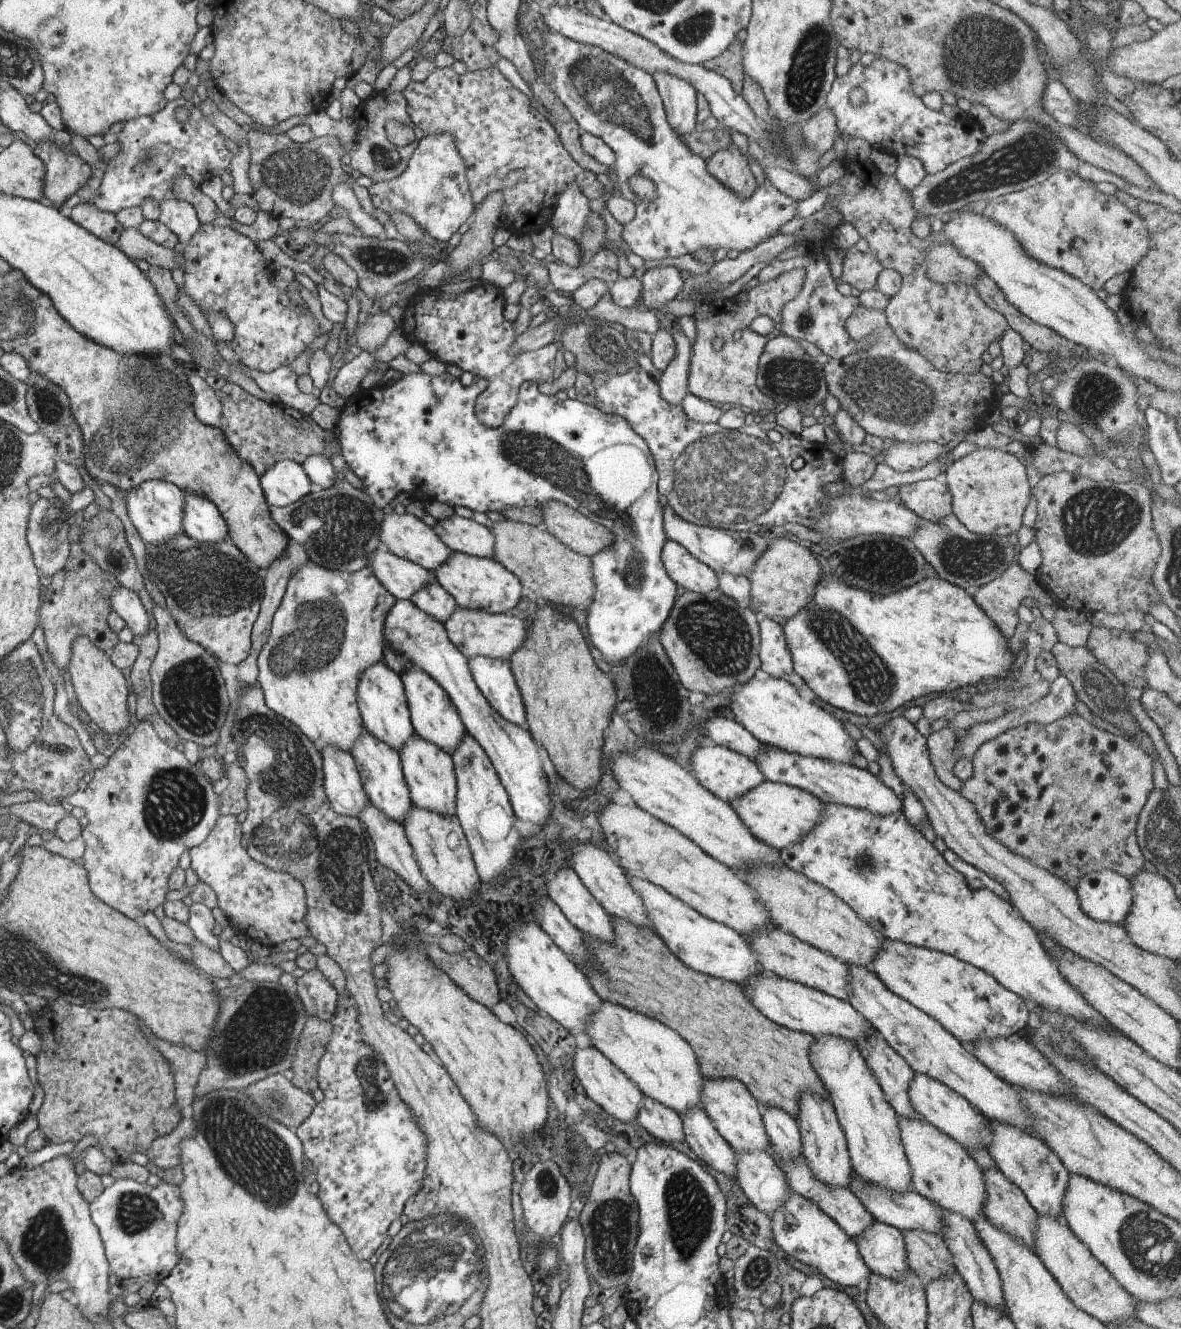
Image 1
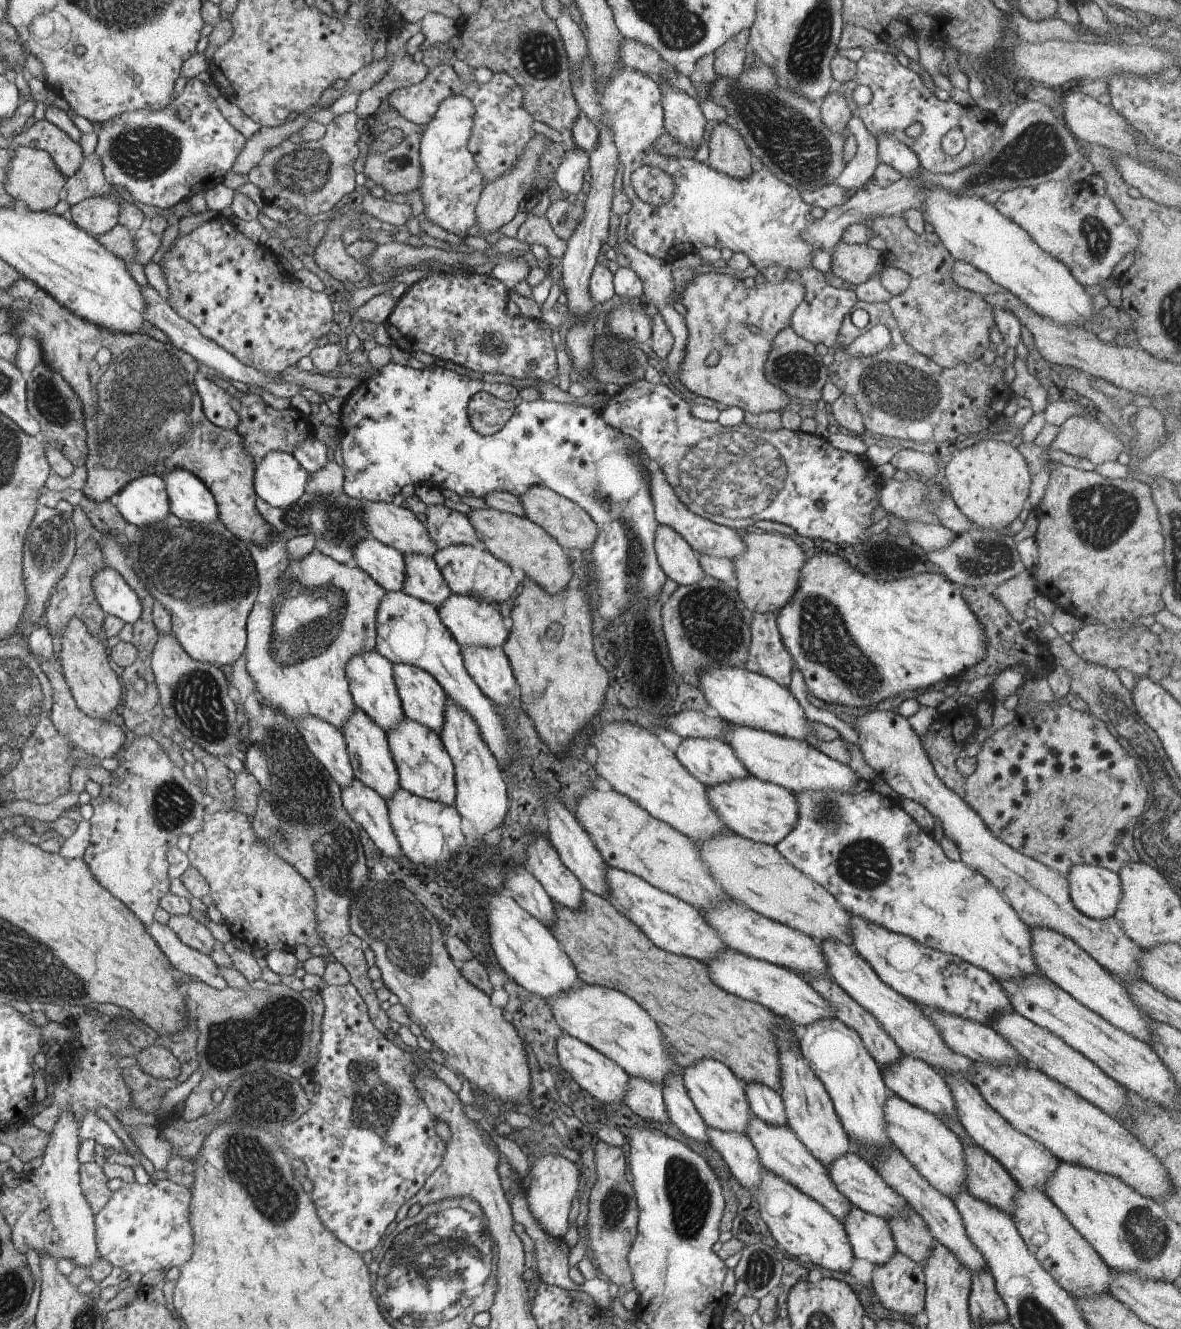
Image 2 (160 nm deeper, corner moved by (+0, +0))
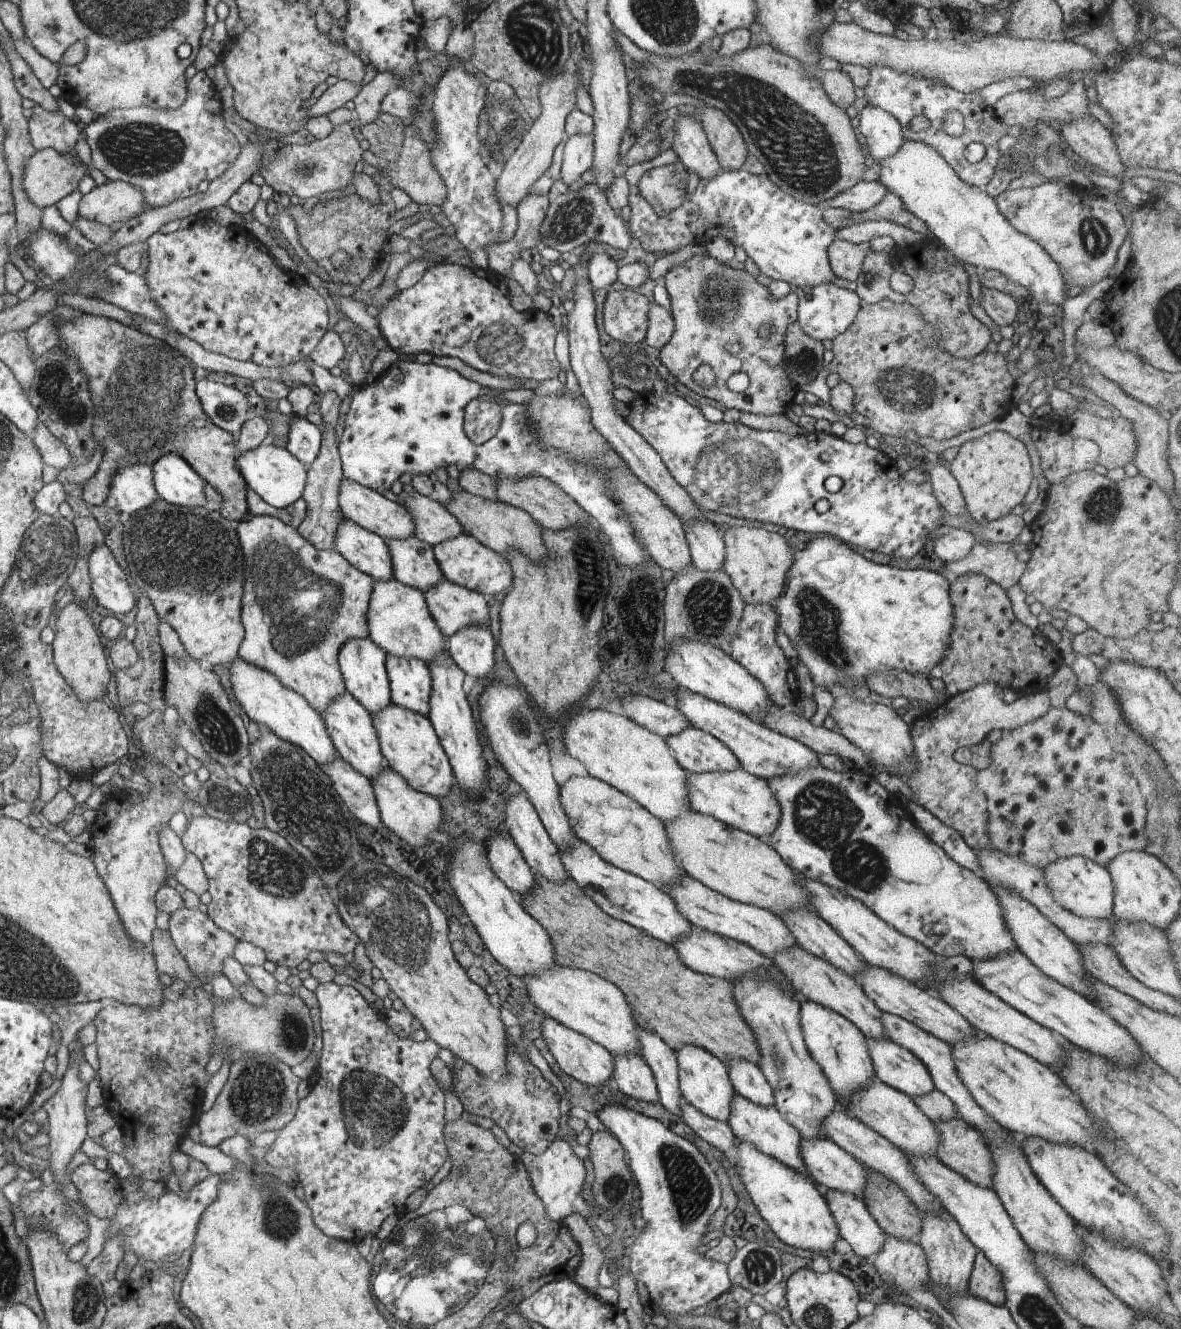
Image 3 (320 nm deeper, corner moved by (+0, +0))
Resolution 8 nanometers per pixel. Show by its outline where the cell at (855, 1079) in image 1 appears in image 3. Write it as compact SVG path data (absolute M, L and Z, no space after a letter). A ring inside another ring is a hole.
M804 999L801 1002L800 1020L804 1040L810 1054L828 1077L833 1092L836 1094L838 1107L847 1110L849 1096L875 1076L867 1047L867 1038L850 1020L845 1019L835 1010L810 999Z

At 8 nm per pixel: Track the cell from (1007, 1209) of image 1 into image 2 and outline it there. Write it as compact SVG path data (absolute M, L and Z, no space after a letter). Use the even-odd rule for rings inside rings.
M966 1144L967 1190L978 1200L1014 1216L1014 1198L1020 1189L1006 1168L980 1146Z

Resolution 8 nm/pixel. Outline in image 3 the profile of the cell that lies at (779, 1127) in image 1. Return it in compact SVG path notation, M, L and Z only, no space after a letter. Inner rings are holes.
M734 1059L728 1062L729 1077L736 1093L760 1106L774 1105L772 1087L756 1063L746 1059Z

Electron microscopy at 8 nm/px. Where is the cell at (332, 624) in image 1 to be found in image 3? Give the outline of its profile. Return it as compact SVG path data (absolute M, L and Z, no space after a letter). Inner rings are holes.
M250 512L247 519L236 523L242 550L246 552L246 568L250 570L241 598L245 638L242 639L238 656L273 672L283 684L305 696L311 707L320 713L327 709L335 696L346 691L338 653L346 640L369 636L369 602L376 582L361 569L354 568L341 553L318 549L297 528L286 524L280 517L256 516Z

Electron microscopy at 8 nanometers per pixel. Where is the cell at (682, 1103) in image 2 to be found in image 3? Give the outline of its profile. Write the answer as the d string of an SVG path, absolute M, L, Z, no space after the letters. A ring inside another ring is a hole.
M644 1026L637 1028L639 1054L645 1060L645 1063L652 1069L656 1084L658 1087L659 1102L670 1112L681 1117L681 1090L679 1087L678 1063L675 1052L660 1038L657 1032L652 1032Z

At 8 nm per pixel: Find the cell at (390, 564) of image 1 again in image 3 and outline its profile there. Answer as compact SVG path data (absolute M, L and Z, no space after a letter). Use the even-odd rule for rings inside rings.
M350 519L337 524L333 547L354 568L373 577L375 582L393 576L393 557L388 541Z

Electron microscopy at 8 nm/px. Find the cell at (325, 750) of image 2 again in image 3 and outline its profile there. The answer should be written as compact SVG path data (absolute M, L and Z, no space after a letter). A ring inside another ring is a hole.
M240 656L233 660L229 673L234 696L248 719L264 724L268 731L274 732L277 737L281 737L287 743L305 748L305 751L310 753L318 764L331 763L331 760L338 755L325 727L324 718L317 709L311 707L305 696L283 684L273 672L257 667Z

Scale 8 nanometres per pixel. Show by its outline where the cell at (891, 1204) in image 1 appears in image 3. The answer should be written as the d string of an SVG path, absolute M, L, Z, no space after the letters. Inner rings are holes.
M801 1136L800 1154L810 1179L822 1186L822 1189L844 1191L863 1198L867 1181L866 1171L862 1163L842 1150L832 1140L824 1137L806 1138Z

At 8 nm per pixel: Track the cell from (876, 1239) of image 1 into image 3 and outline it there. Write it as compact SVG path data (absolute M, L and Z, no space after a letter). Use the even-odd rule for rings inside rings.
M826 1189L824 1198L836 1221L839 1236L851 1249L863 1257L878 1254L887 1234L872 1218L862 1198L834 1189Z

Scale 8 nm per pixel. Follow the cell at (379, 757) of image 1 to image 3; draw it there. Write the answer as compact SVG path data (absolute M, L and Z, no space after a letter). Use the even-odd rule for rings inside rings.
M346 690L341 695L335 696L320 715L324 718L325 727L333 740L337 754L344 757L354 769L370 780L376 778L381 773L381 766L386 762L382 756L381 741L369 709Z

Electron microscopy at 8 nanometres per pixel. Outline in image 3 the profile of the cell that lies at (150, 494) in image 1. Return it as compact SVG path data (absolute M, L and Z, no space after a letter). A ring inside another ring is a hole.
M126 462L113 474L109 494L116 500L116 508L120 512L128 512L128 514L133 515L136 511L147 510L159 498L154 482L153 465L150 463L132 463L130 465L130 462Z

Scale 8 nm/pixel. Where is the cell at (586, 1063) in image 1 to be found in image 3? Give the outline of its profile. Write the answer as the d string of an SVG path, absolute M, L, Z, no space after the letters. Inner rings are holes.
M544 1016L540 1025L543 1039L545 1040L552 1056L559 1067L576 1080L592 1086L603 1085L613 1075L613 1056L601 1044L595 1043L590 1037L560 1024L557 1020Z

